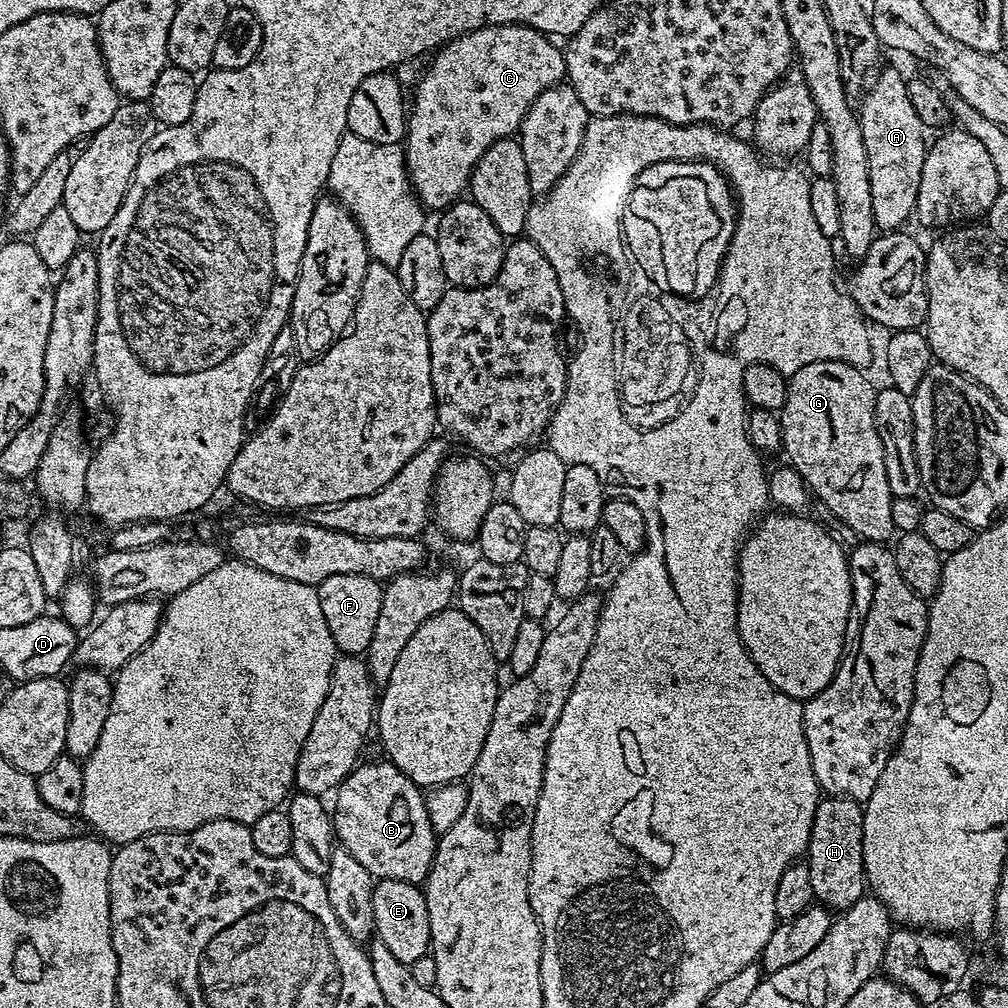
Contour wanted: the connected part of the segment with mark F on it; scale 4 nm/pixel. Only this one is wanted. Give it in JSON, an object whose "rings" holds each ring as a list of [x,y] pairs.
{"rings":[[[334,574],[318,585],[316,593],[318,602],[322,602],[322,615],[326,618],[326,626],[330,626],[330,638],[334,638],[337,653],[363,657],[370,646],[370,638],[374,638],[374,626],[378,623],[379,612],[382,611],[384,589],[381,581],[366,578],[362,574]]]}

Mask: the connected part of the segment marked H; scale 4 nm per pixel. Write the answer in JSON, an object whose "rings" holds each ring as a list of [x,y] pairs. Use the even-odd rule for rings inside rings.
{"rings":[[[825,795],[814,814],[806,863],[810,870],[812,895],[829,910],[848,909],[866,896],[864,879],[864,810],[861,801]]]}

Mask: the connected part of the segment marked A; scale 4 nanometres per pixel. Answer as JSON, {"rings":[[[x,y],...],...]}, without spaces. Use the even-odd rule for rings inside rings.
{"rings":[[[885,67],[877,75],[872,87],[864,93],[858,106],[862,142],[866,146],[866,162],[870,162],[870,198],[874,198],[874,222],[880,232],[895,232],[903,229],[909,219],[913,219],[918,202],[918,186],[922,182],[922,166],[926,151],[924,135],[926,129],[910,102],[908,80],[896,68]]]}

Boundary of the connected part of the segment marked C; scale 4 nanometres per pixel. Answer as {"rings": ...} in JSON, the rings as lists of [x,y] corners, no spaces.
{"rings":[[[503,24],[502,26],[479,28],[473,32],[466,33],[465,36],[459,36],[456,40],[450,40],[431,57],[433,60],[429,62],[428,69],[424,72],[424,77],[416,84],[416,97],[413,100],[411,97],[410,100],[410,115],[406,120],[406,143],[403,145],[404,160],[408,164],[408,178],[412,181],[412,190],[416,193],[416,197],[419,198],[425,209],[432,210],[432,208],[436,208],[435,210],[443,210],[449,204],[461,199],[463,192],[460,191],[463,188],[465,191],[469,187],[472,171],[478,162],[478,158],[482,158],[482,154],[486,154],[486,150],[490,150],[490,146],[494,146],[494,142],[515,137],[519,133],[520,127],[524,124],[524,119],[530,110],[530,106],[534,106],[538,94],[548,88],[556,87],[557,84],[565,79],[564,54],[561,45],[558,46],[556,44],[559,43],[553,42],[545,33],[539,32],[537,28],[527,28],[525,24]]]}

